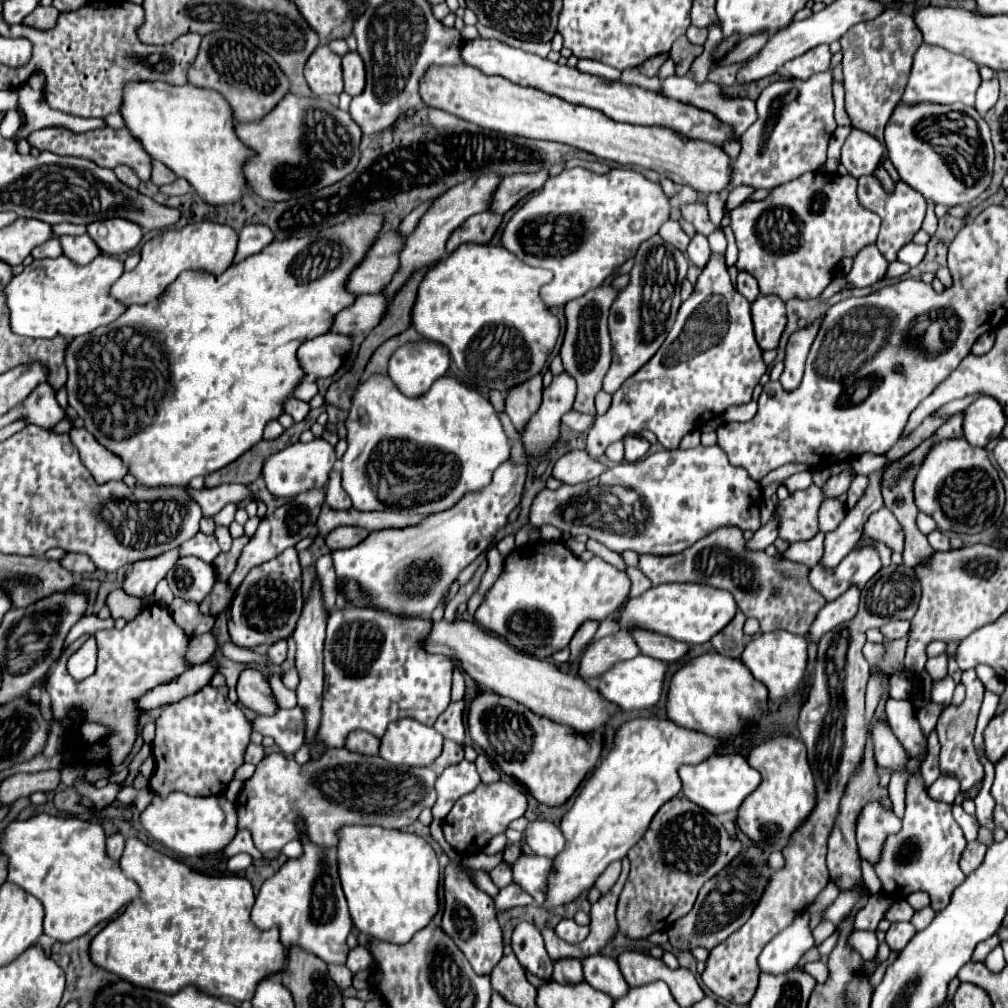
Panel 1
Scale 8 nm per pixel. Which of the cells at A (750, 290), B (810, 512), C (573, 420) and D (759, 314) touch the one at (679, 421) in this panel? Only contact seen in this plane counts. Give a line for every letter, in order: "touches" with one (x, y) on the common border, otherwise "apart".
A: touches (742, 294)
B: apart
C: touches (592, 424)
D: touches (753, 329)

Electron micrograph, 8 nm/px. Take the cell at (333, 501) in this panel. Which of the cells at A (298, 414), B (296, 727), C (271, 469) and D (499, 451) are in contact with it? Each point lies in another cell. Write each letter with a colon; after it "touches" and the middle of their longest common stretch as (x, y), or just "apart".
A: apart
B: apart
C: touches (328, 476)
D: touches (343, 487)

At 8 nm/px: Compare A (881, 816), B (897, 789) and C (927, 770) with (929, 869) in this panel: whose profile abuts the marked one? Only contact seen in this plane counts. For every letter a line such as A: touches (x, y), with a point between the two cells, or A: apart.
A: touches (885, 841)
B: touches (905, 800)
C: touches (922, 779)

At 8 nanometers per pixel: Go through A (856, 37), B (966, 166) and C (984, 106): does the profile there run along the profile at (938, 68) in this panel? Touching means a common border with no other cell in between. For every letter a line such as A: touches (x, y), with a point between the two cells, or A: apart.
A: touches (909, 70)
B: touches (937, 102)
C: touches (976, 92)

